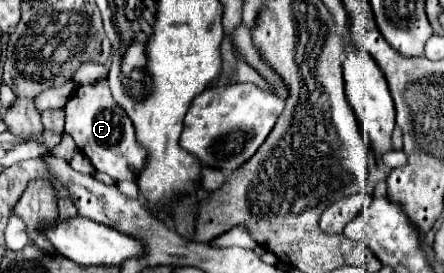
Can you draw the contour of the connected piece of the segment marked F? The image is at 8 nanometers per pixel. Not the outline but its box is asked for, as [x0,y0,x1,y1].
[64,80,144,182]

